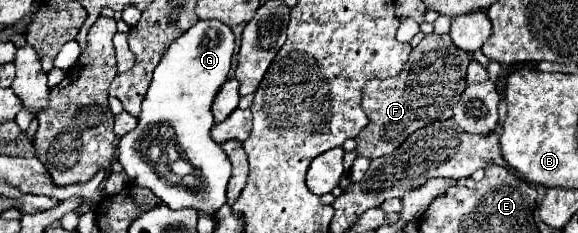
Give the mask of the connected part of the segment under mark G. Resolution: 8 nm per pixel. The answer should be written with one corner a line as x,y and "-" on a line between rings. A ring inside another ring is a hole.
200,20
188,28
170,44
156,66
152,84
142,102
138,126
118,142
116,160
128,174
130,182
150,188
170,208
194,208
198,214
212,216
226,204
226,186
232,164
222,146
212,140
210,128
214,124
212,104
228,78
232,54
234,34
220,20
-
174,152
196,170
198,188
188,186
188,180
182,180
170,170
168,154

